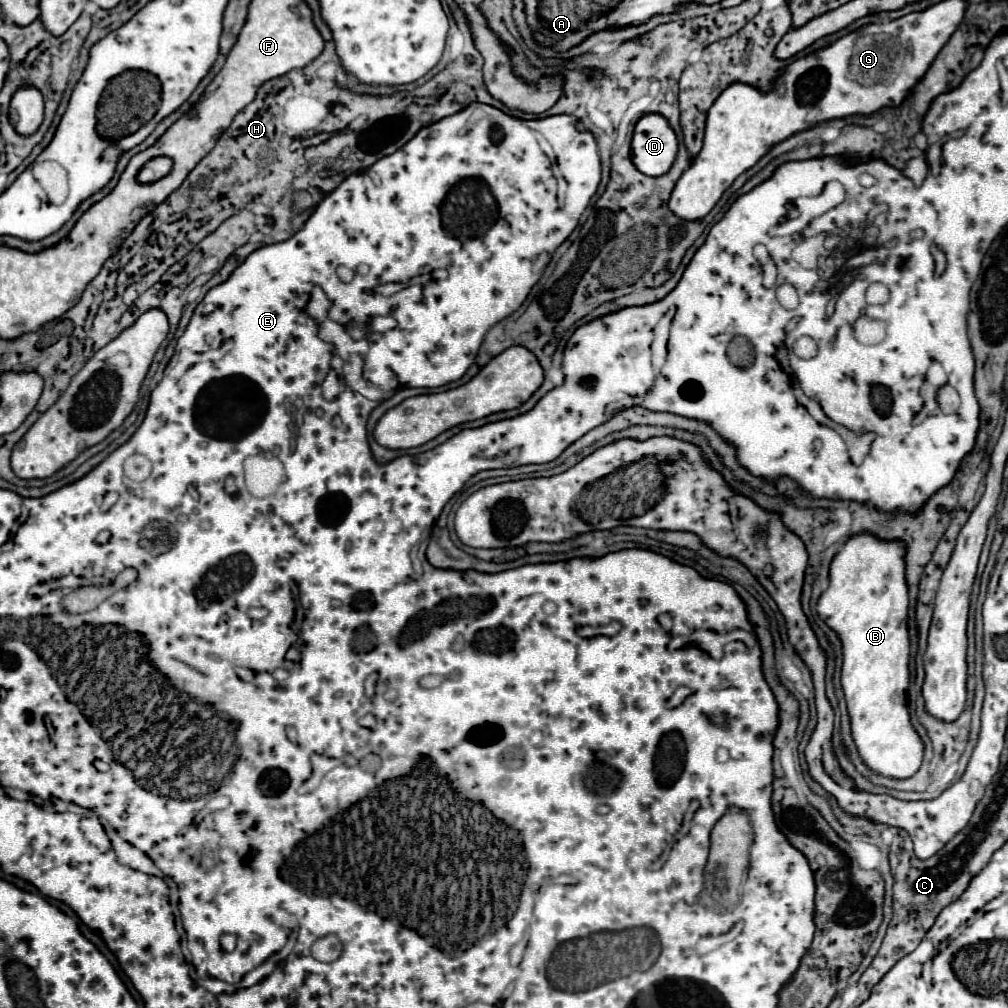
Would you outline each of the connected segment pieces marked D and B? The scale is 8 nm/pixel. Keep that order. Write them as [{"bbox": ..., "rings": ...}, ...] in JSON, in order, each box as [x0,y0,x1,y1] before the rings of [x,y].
[{"bbox":[631,114,677,176],"rings":[[[661,114],[643,116],[633,134],[631,160],[645,176],[663,176],[673,166],[677,154],[677,136]]]},{"bbox":[817,538,923,780],"rings":[[[851,538],[833,558],[829,570],[829,588],[817,604],[819,618],[837,632],[843,644],[841,686],[851,720],[851,736],[859,756],[879,776],[905,780],[911,778],[923,760],[923,742],[913,730],[907,708],[909,686],[909,634],[907,634],[907,586],[905,562],[901,562],[901,546],[885,546],[877,538]]]}]

